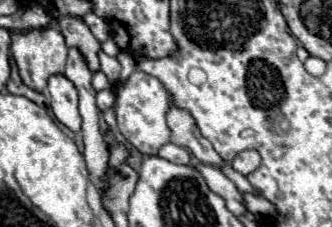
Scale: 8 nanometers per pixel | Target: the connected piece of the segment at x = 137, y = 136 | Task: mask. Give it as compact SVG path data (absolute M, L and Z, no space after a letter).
M135 71L129 81L123 87L117 87L117 127L127 139L129 145L133 145L143 155L157 155L159 147L169 143L169 127L165 123L165 113L169 109L169 93L165 91L163 83L143 71Z

